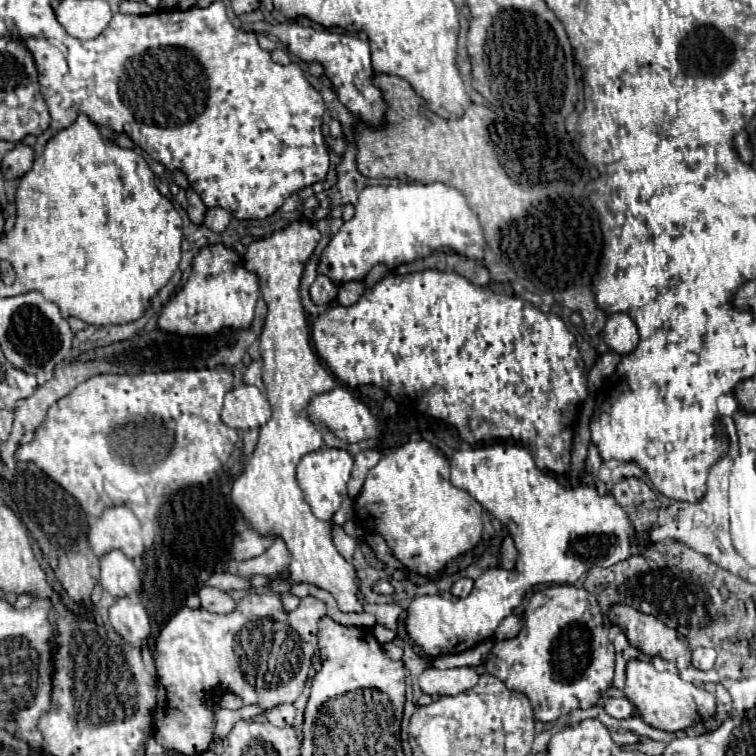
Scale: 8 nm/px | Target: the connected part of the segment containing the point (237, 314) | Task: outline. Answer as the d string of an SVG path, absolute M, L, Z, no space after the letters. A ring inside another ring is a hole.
M220 243L208 245L194 255L192 273L186 285L164 305L158 327L178 335L216 335L226 325L248 327L258 295L258 275L242 265L240 255ZM228 259L234 259L234 265Z

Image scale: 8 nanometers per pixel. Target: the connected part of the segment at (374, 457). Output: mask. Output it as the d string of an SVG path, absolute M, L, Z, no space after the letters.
M366 449L366 451L360 451L356 457L354 457L354 469L352 469L352 475L350 475L350 481L348 481L348 495L354 499L362 485L364 485L364 477L366 473L382 459L382 453L378 449Z

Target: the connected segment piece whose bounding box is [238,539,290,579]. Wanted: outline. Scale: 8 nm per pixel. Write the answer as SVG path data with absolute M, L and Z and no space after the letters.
M276 539L262 555L254 557L254 559L246 559L238 563L238 575L250 579L252 575L278 575L282 573L290 563L290 553L284 545L282 539Z

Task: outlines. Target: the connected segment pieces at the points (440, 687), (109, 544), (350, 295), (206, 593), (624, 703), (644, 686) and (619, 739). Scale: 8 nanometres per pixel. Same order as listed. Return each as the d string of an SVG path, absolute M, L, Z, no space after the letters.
M426 667L418 679L422 693L428 695L458 695L478 683L478 673L472 667L458 669L436 669Z
M124 505L110 507L100 517L92 519L88 541L94 555L98 557L114 549L120 549L130 559L140 557L144 553L140 521Z
M360 281L344 283L344 285L340 285L340 291L338 291L338 303L340 305L354 305L362 293L364 293L364 285Z
M202 587L198 591L198 597L202 601L202 607L212 613L230 613L236 607L234 599L230 599L228 593L224 593L216 587Z
M622 697L622 699L608 699L606 705L604 705L604 711L610 715L610 717L616 717L616 719L626 719L630 715L634 715L634 705Z
M632 659L626 665L624 695L636 705L640 717L648 725L664 731L682 731L716 713L716 697L712 693L682 681L678 673L670 673L670 671L660 673L654 669L652 663L638 661L638 659Z
M614 731L612 733L612 739L618 745L632 745L632 743L638 743L640 741L640 737L634 735L632 731Z

